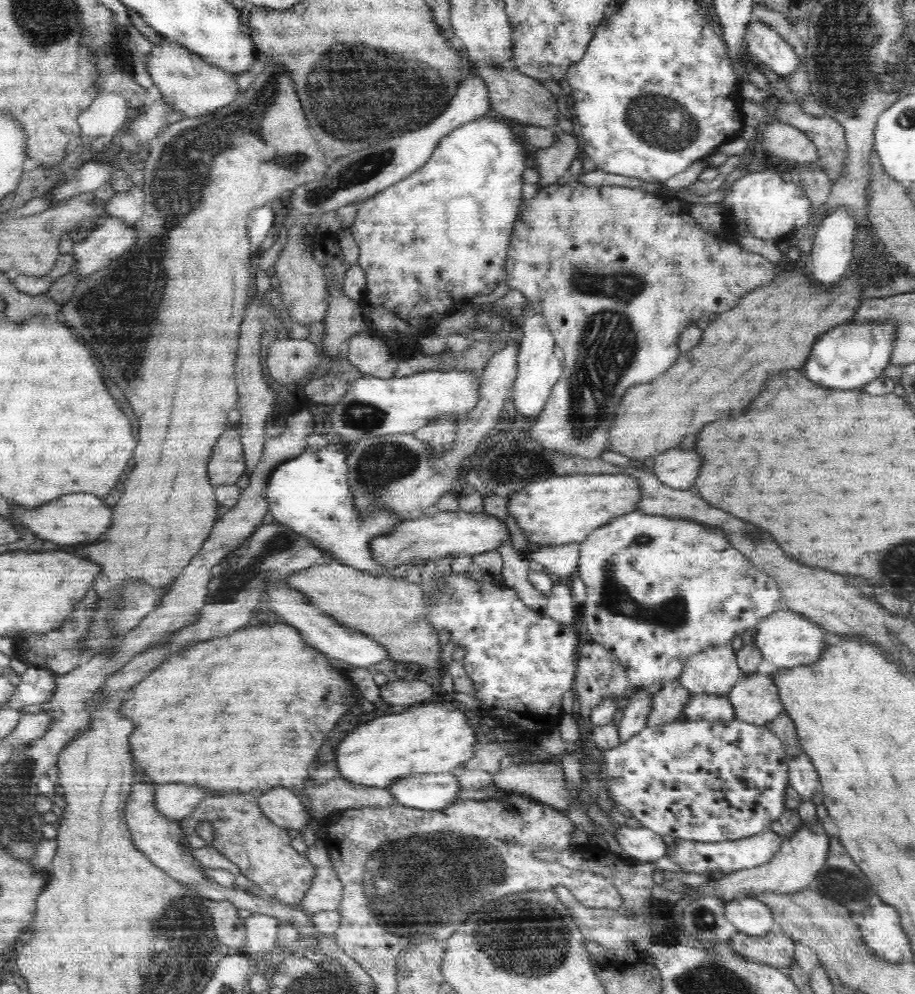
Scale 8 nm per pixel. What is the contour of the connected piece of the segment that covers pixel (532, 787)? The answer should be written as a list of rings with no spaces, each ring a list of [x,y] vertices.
[[[555,757],[551,763],[529,765],[524,765],[526,759],[516,760],[508,768],[494,773],[494,784],[502,791],[521,792],[538,803],[563,812],[574,810],[574,797],[566,791],[560,757]]]

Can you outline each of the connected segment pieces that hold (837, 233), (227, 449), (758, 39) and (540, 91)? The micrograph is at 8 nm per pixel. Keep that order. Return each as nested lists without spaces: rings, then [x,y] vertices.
[[[838,206],[827,213],[820,226],[816,229],[814,246],[810,252],[810,272],[816,284],[826,288],[836,286],[850,272],[854,264],[853,236],[855,233],[855,218],[849,213],[849,208]]]
[[[226,426],[226,432],[218,438],[212,451],[207,473],[213,487],[234,484],[245,472],[245,460],[239,435],[239,427]]]
[[[754,18],[747,24],[744,51],[770,66],[774,73],[786,76],[800,68],[801,61],[793,49],[763,21]]]
[[[471,62],[469,65],[471,72],[476,73],[482,79],[482,83],[486,85],[492,114],[509,120],[517,126],[556,126],[557,116],[562,111],[558,108],[557,96],[546,89],[542,85],[543,82],[526,76],[513,67],[508,70],[502,70],[478,62]]]

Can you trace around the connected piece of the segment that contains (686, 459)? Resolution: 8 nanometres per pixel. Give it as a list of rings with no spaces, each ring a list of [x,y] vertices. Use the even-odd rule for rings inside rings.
[[[672,448],[654,457],[653,475],[666,486],[688,490],[696,480],[700,458],[692,450]]]

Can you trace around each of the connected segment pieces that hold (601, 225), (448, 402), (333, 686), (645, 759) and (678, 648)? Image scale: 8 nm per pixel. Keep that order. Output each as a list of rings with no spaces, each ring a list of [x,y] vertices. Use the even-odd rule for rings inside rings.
[[[577,180],[565,186],[552,184],[550,187],[528,191],[527,197],[524,198],[522,212],[519,213],[515,226],[516,228],[512,231],[511,236],[512,242],[507,252],[505,262],[506,278],[504,279],[510,289],[522,292],[529,300],[532,310],[541,314],[547,321],[558,348],[564,350],[564,359],[561,362],[563,373],[560,374],[558,382],[552,386],[547,403],[538,418],[536,418],[536,423],[526,434],[538,441],[544,449],[586,459],[598,459],[603,452],[607,451],[609,445],[608,430],[614,422],[618,405],[626,390],[634,384],[654,380],[657,376],[666,372],[681,355],[682,352],[677,347],[678,335],[685,328],[695,325],[706,314],[713,317],[719,313],[732,310],[748,292],[752,292],[760,286],[768,286],[774,280],[774,274],[776,274],[774,264],[770,264],[770,261],[764,256],[750,253],[735,241],[718,239],[716,236],[702,230],[695,218],[690,215],[688,206],[677,196],[654,195],[642,191],[640,188],[586,187],[586,185],[578,183]]]
[[[422,371],[406,377],[381,379],[370,375],[351,382],[344,396],[332,405],[330,424],[343,440],[371,440],[382,436],[413,433],[434,418],[462,416],[478,402],[481,377],[472,371]]]
[[[257,622],[248,624],[231,635],[222,636],[222,638],[216,637],[216,640],[210,639],[208,642],[200,642],[192,648],[188,647],[182,650],[180,656],[172,656],[166,664],[162,664],[162,668],[154,670],[146,680],[142,680],[142,684],[138,684],[134,688],[134,694],[128,702],[120,704],[122,706],[120,713],[132,718],[136,724],[136,730],[130,736],[130,746],[132,746],[132,754],[134,754],[136,764],[140,764],[144,768],[144,772],[148,774],[148,778],[154,780],[158,785],[172,784],[172,782],[198,784],[206,789],[206,793],[218,792],[218,795],[234,792],[258,794],[270,792],[272,788],[281,786],[291,790],[296,795],[300,794],[306,788],[306,782],[310,778],[310,766],[317,763],[317,758],[314,756],[318,754],[324,738],[348,712],[348,704],[342,704],[342,702],[346,702],[346,698],[352,694],[352,686],[347,678],[338,673],[338,670],[326,670],[326,658],[322,652],[306,646],[298,629],[288,624],[267,625]],[[288,732],[310,734],[310,736],[270,736],[270,734],[288,734]]]
[[[685,720],[666,722],[655,727],[645,726],[636,736],[626,740],[624,744],[618,744],[614,748],[608,748],[601,753],[602,772],[608,778],[606,784],[609,785],[609,794],[618,806],[626,814],[634,816],[642,827],[649,828],[660,836],[672,836],[675,839],[682,839],[696,842],[724,842],[724,840],[740,840],[764,832],[776,822],[785,810],[786,788],[788,788],[789,778],[787,774],[787,752],[781,740],[768,728],[768,726],[756,726],[741,720]]]
[[[636,510],[618,516],[610,523],[590,532],[586,540],[580,543],[580,558],[575,576],[586,585],[586,600],[579,607],[579,620],[585,624],[591,642],[601,644],[616,656],[621,668],[624,668],[628,675],[628,682],[632,689],[648,686],[653,682],[663,685],[676,682],[691,656],[705,652],[710,646],[731,645],[736,636],[741,636],[749,628],[756,627],[763,618],[779,611],[784,605],[784,595],[779,590],[778,583],[770,575],[758,569],[758,566],[752,564],[743,553],[732,549],[728,537],[720,529],[714,529],[714,526],[710,529],[710,526],[698,525],[684,519],[666,519],[657,514],[642,514]]]

